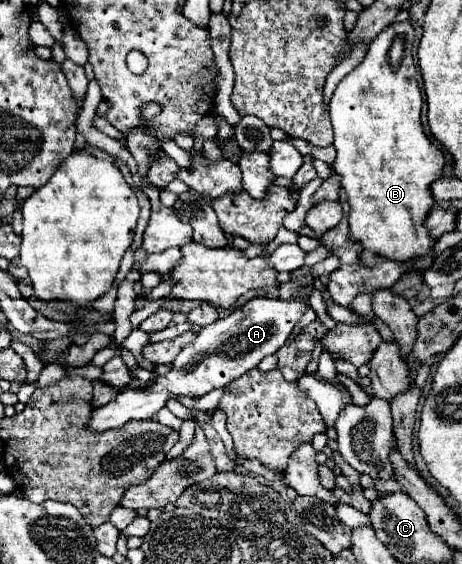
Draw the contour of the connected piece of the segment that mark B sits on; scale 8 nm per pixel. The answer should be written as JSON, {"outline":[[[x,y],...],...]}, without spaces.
{"outline":[[[410,19],[384,27],[384,31],[368,45],[360,65],[338,83],[330,101],[330,121],[334,127],[334,147],[338,153],[332,167],[342,177],[342,189],[348,195],[350,239],[360,241],[364,247],[360,259],[370,265],[376,253],[394,261],[424,257],[420,265],[412,267],[412,271],[422,273],[432,265],[430,249],[434,245],[434,239],[430,239],[430,233],[424,227],[424,219],[434,205],[428,187],[432,181],[442,177],[444,155],[436,145],[428,141],[422,129],[422,93],[418,87],[418,73],[412,57],[414,37],[414,25]]]}

